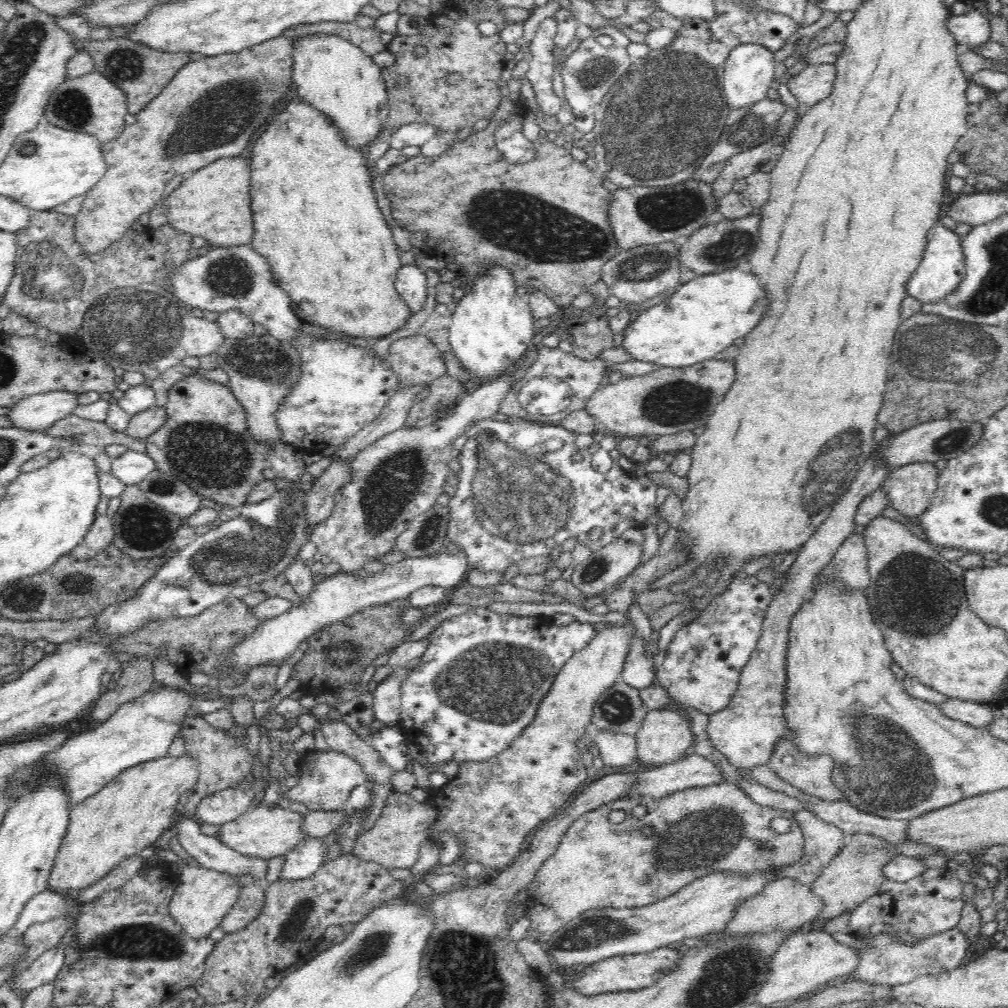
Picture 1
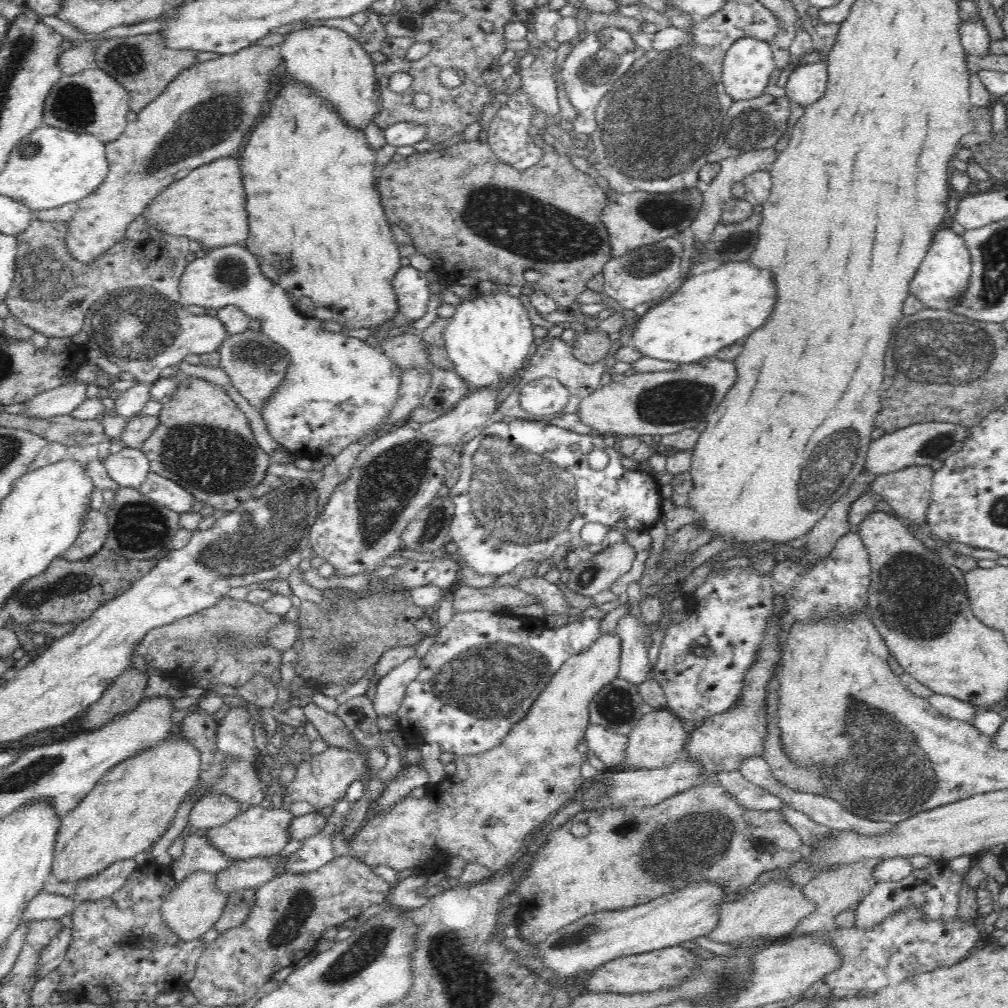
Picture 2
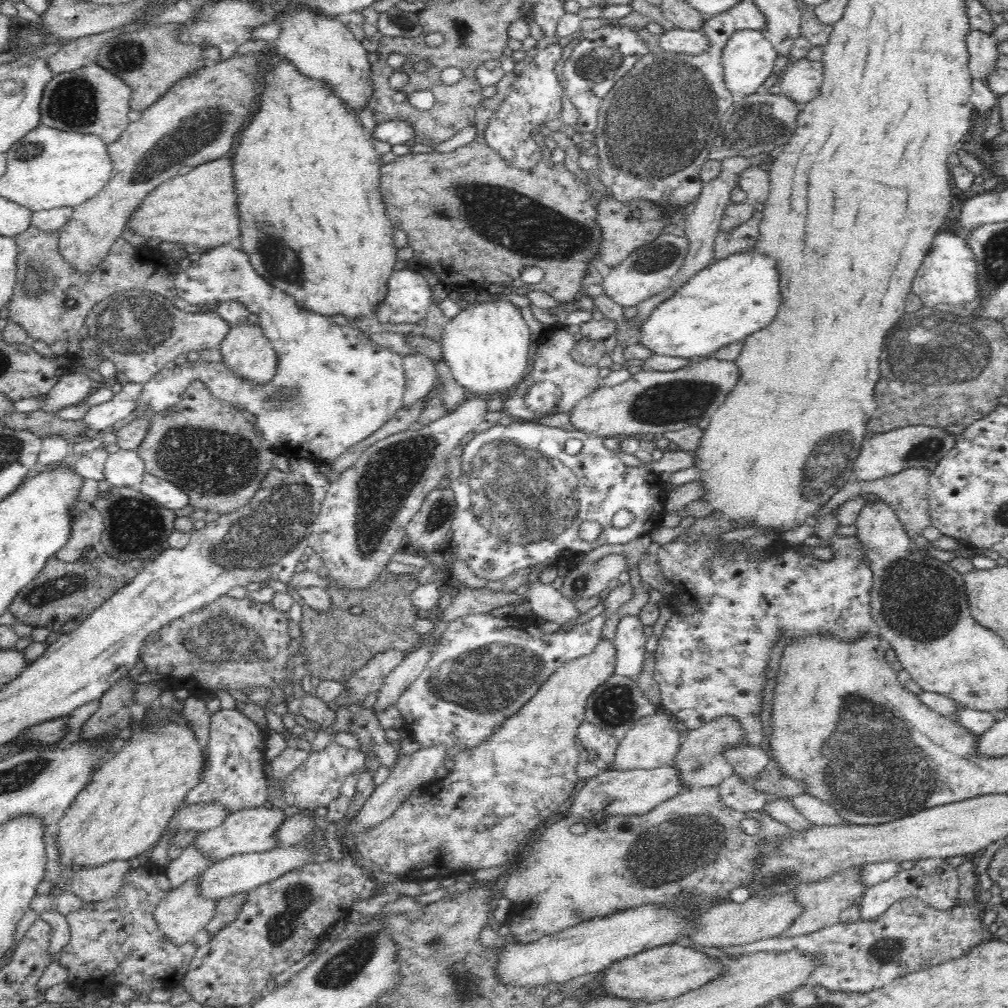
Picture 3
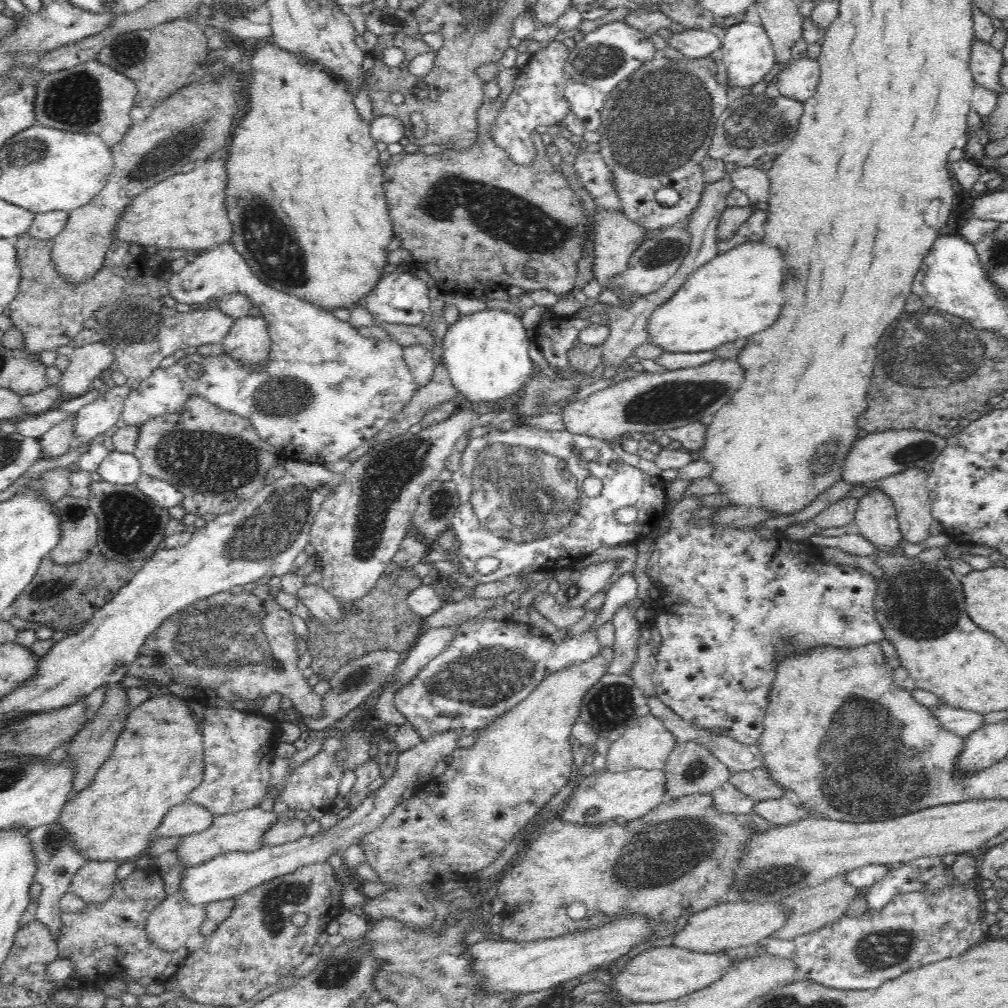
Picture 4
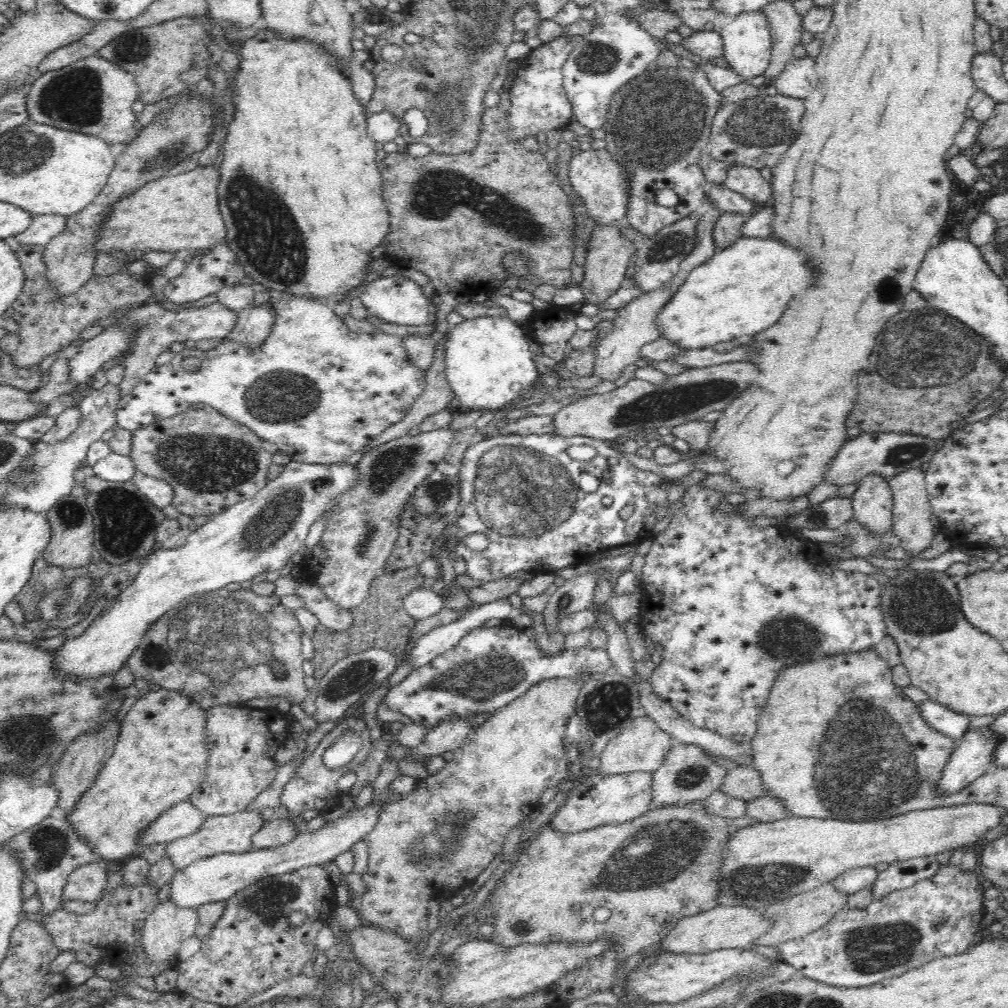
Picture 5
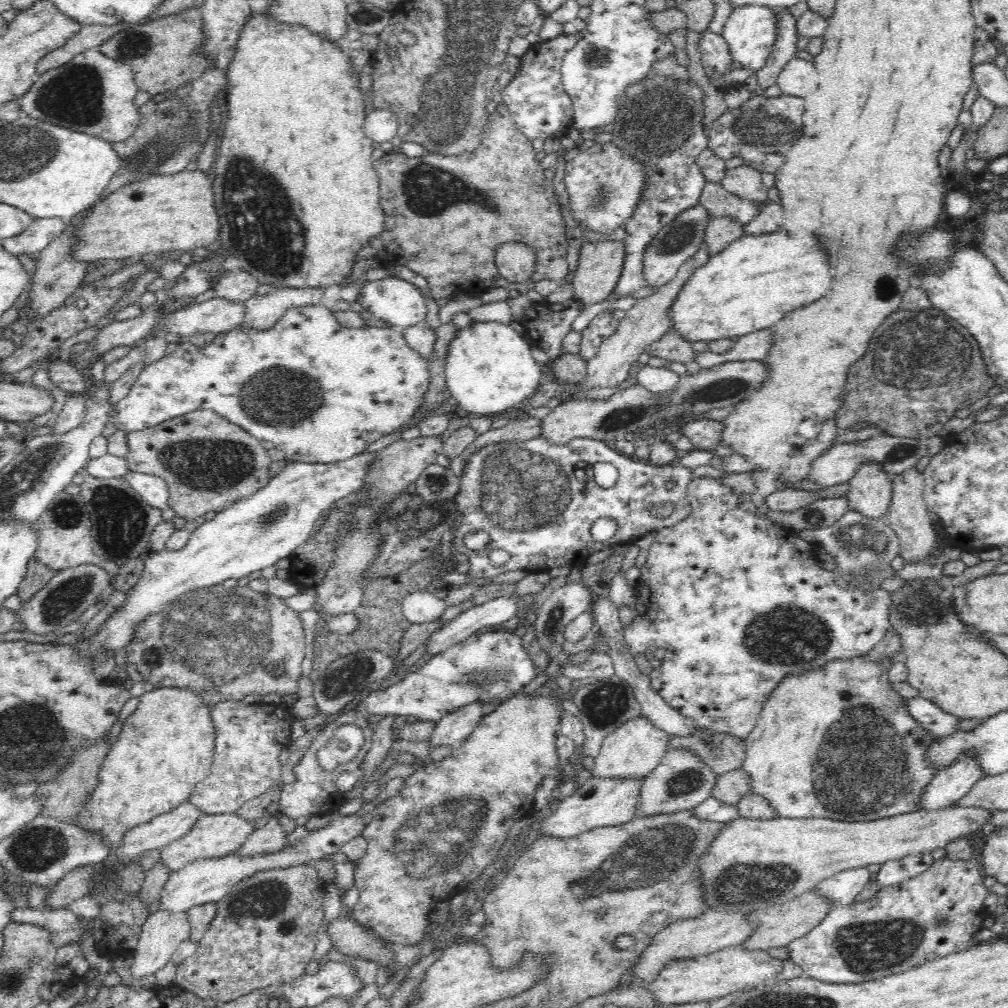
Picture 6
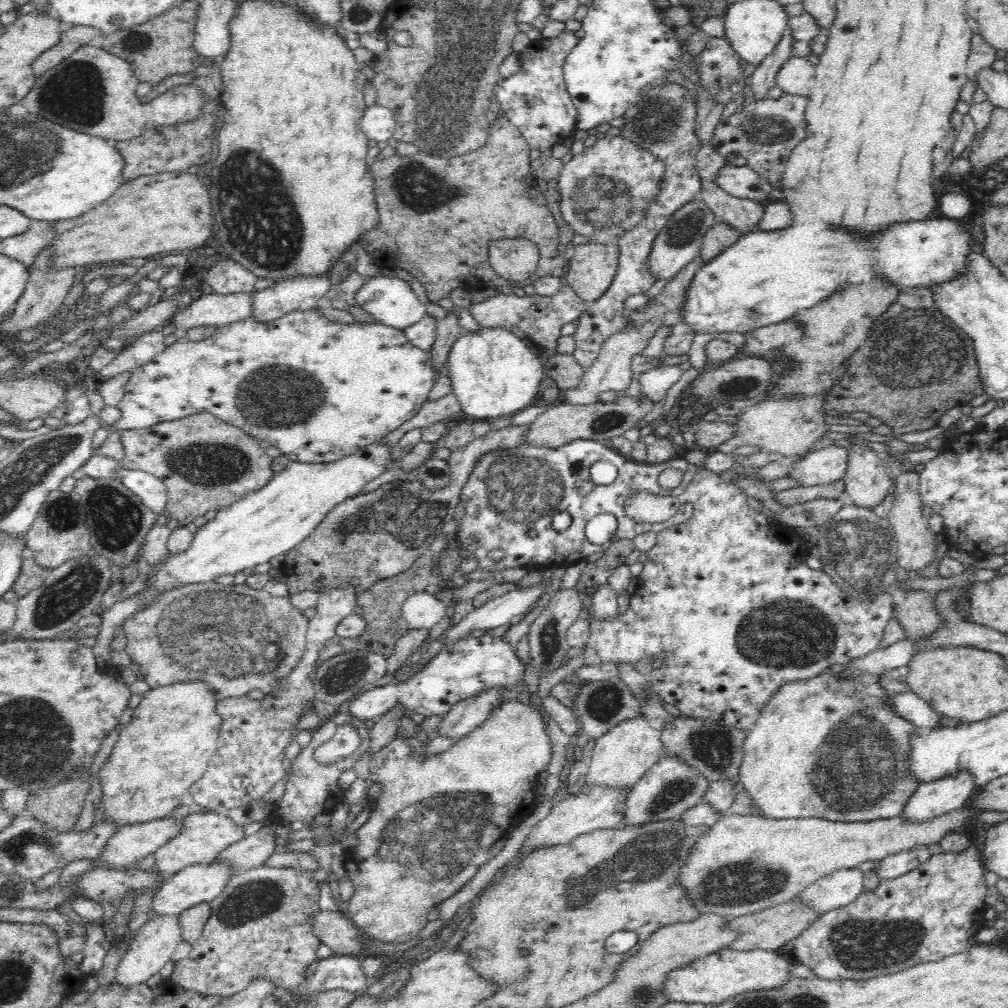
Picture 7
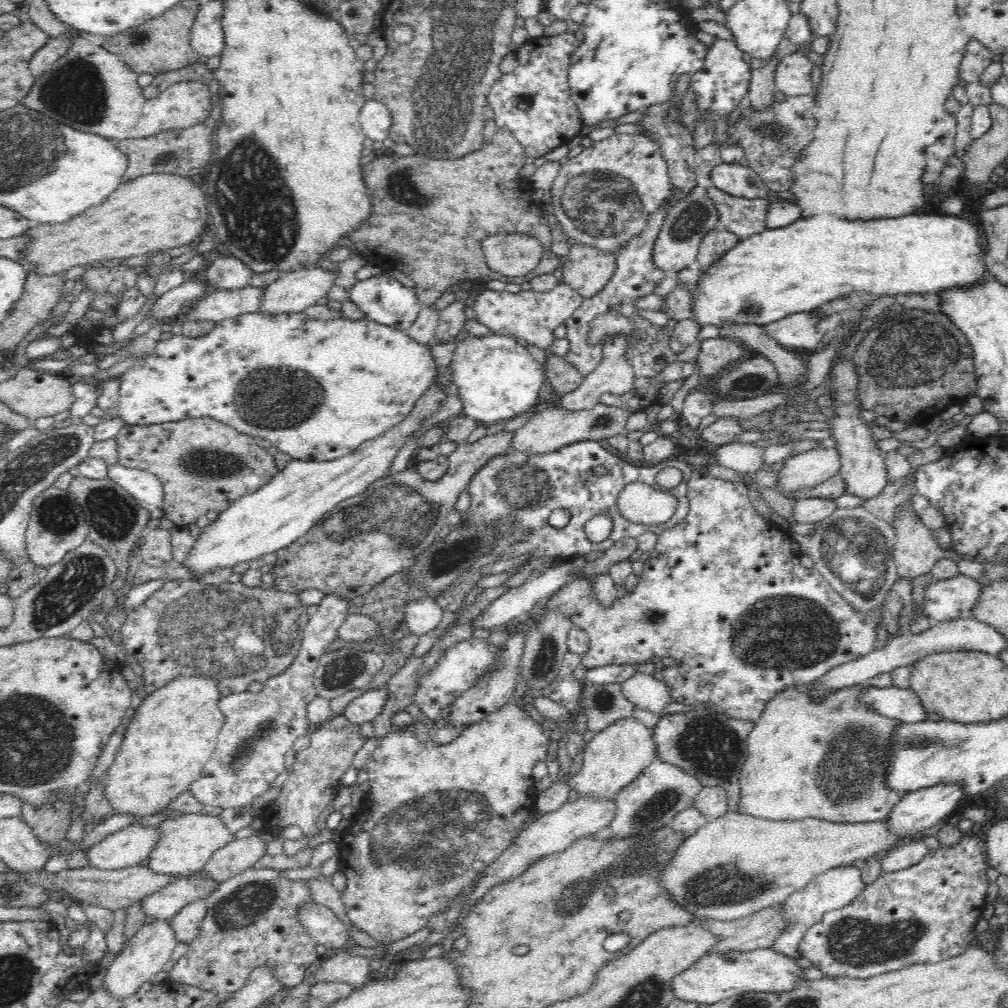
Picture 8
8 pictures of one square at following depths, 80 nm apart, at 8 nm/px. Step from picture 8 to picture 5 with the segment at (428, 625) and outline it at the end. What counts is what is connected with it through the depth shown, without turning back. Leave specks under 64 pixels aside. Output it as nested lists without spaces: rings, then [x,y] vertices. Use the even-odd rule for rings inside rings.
[[[420,587],[404,597],[403,605],[412,618],[422,620],[438,614],[446,607],[447,600],[432,589]]]

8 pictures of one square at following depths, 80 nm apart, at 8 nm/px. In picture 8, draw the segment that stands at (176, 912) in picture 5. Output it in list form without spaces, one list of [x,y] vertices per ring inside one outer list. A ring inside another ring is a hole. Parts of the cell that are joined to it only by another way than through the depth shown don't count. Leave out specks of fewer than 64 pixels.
[[[155,920],[152,924],[144,926],[110,963],[103,978],[103,988],[106,988],[114,999],[133,996],[140,986],[152,980],[154,974],[164,970],[164,964],[170,960],[170,954],[176,948],[176,944],[178,938],[174,929],[170,927],[170,920]]]

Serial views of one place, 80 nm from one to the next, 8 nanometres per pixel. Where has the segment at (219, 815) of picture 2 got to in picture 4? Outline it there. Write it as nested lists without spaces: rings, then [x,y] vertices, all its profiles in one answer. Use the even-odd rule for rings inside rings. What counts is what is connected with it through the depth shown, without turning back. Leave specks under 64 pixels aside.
[[[190,802],[173,806],[157,826],[154,838],[168,838],[168,836],[181,836],[202,832],[212,823],[216,814]]]

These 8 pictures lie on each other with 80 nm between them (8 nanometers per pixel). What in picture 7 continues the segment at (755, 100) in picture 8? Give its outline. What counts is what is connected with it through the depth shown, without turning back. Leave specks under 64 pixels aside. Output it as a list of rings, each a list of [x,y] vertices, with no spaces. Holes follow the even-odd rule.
[[[789,26],[784,30],[780,43],[772,54],[768,55],[749,76],[749,90],[753,93],[756,101],[768,98],[770,88],[776,86],[776,78],[780,67],[793,56],[793,45],[795,39],[792,37],[792,28]]]

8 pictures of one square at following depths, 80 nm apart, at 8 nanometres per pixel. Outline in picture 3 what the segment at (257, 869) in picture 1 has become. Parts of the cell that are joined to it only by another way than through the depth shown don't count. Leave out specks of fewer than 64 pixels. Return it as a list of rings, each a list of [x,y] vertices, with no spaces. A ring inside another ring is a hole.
[[[191,843],[183,850],[183,854],[171,860],[166,866],[165,876],[170,879],[172,889],[183,886],[186,882],[196,879],[202,872],[206,872],[216,860],[206,859],[202,853]]]

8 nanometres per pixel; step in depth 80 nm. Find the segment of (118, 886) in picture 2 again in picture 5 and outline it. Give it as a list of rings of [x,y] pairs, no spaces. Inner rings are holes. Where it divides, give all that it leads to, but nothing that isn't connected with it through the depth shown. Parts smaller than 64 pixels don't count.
[[[96,860],[88,865],[80,866],[68,876],[68,882],[64,886],[62,902],[68,900],[82,900],[98,902],[107,892],[108,862]]]

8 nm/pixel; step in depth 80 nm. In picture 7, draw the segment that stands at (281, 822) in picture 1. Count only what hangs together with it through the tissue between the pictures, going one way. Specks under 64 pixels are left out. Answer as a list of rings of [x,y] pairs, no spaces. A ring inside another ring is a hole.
[[[203,811],[191,813],[183,818],[179,833],[154,852],[156,859],[154,870],[160,871],[164,879],[168,879],[188,866],[210,865],[214,863],[214,859],[221,850],[246,837],[243,827],[240,824],[234,824],[223,813]]]

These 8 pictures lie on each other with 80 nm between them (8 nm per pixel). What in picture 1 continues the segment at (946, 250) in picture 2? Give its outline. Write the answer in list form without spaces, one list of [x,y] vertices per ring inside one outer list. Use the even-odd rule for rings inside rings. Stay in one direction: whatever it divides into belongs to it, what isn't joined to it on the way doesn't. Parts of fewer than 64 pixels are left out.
[[[938,224],[930,229],[924,256],[922,256],[916,272],[912,274],[912,278],[906,282],[908,296],[917,298],[924,304],[936,304],[960,286],[960,282],[966,274],[961,242],[962,238],[958,237],[956,231],[946,228],[944,225]]]

